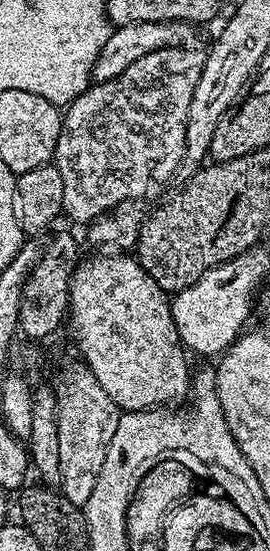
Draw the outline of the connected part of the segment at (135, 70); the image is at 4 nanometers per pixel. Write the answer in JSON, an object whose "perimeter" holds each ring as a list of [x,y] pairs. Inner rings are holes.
{"perimeter":[[[192,45],[190,47],[157,49],[157,53],[149,53],[146,57],[140,57],[137,61],[133,61],[133,65],[129,65],[129,69],[125,69],[125,73],[113,77],[113,81],[92,82],[87,90],[82,91],[74,101],[66,104],[65,110],[62,112],[61,132],[58,133],[57,145],[53,153],[53,162],[61,175],[61,183],[64,186],[62,207],[63,215],[66,218],[71,218],[75,223],[90,225],[95,220],[100,219],[102,215],[122,208],[124,205],[134,204],[131,203],[134,199],[143,199],[150,191],[155,191],[162,183],[170,181],[171,174],[178,169],[179,163],[184,162],[183,154],[185,153],[185,133],[187,132],[189,105],[193,101],[193,89],[197,89],[197,81],[201,81],[201,69],[207,60],[206,54],[202,50],[199,52],[197,48],[198,46]]]}

